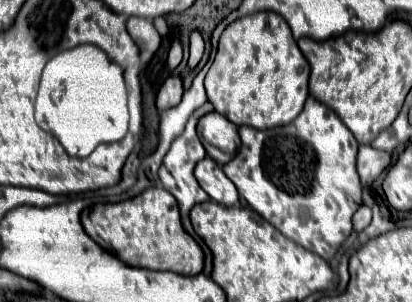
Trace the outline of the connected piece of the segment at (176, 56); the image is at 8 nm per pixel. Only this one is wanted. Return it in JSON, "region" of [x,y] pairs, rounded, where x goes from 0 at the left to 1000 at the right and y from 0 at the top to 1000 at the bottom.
{"region":[[[417,136],[417,156],[408,169],[408,228],[422,235],[437,202],[442,202],[442,156],[432,136]]]}

